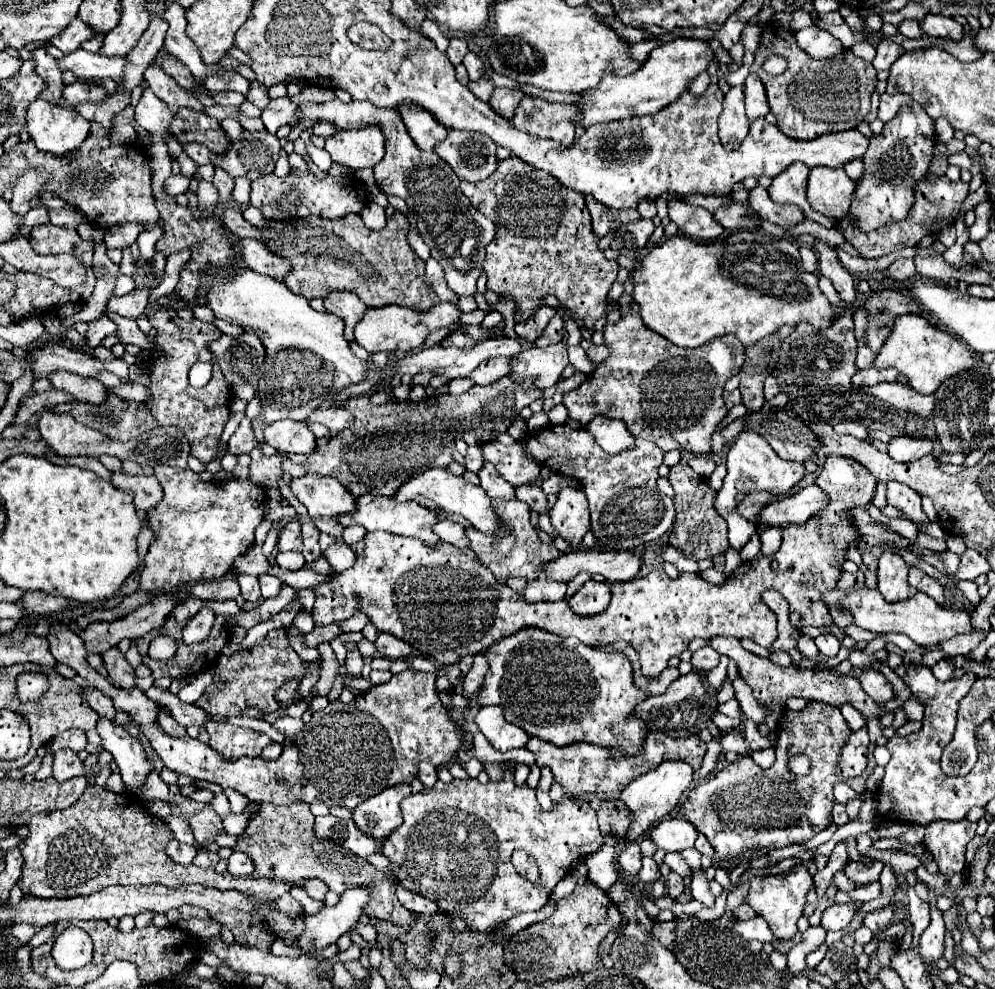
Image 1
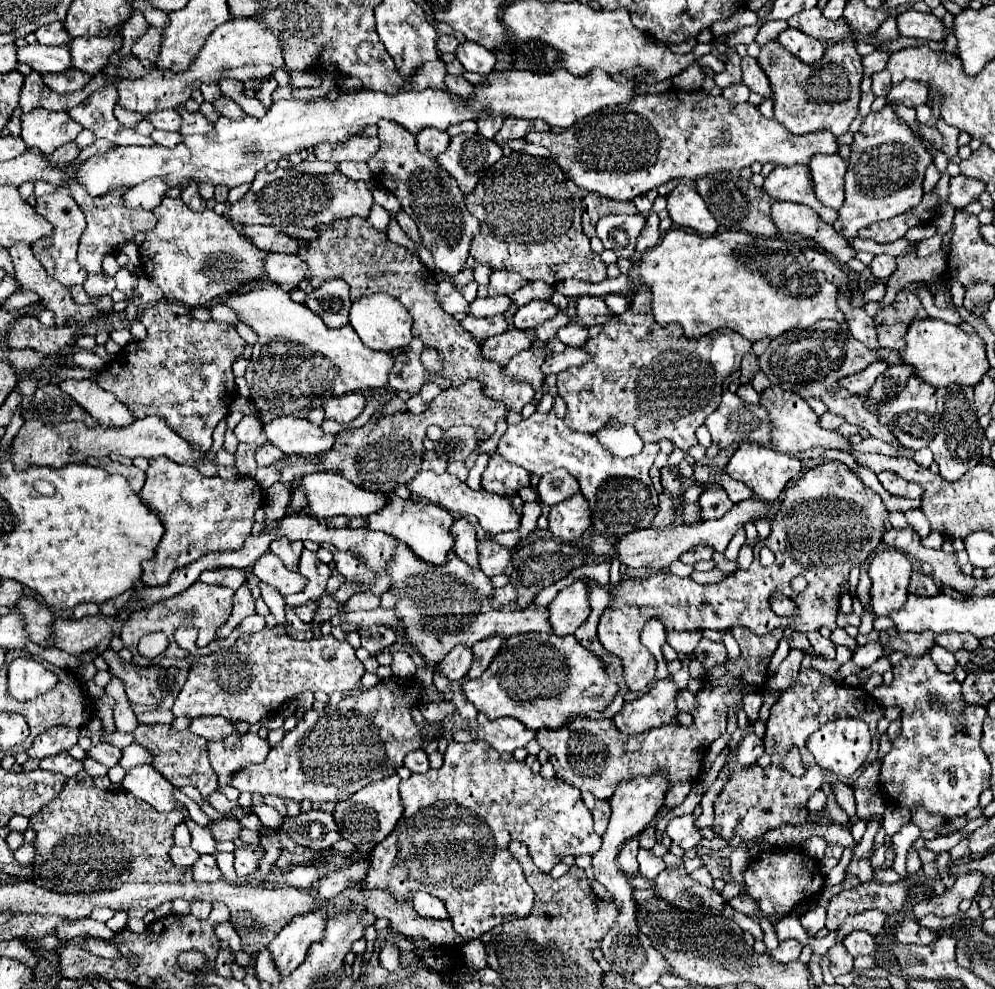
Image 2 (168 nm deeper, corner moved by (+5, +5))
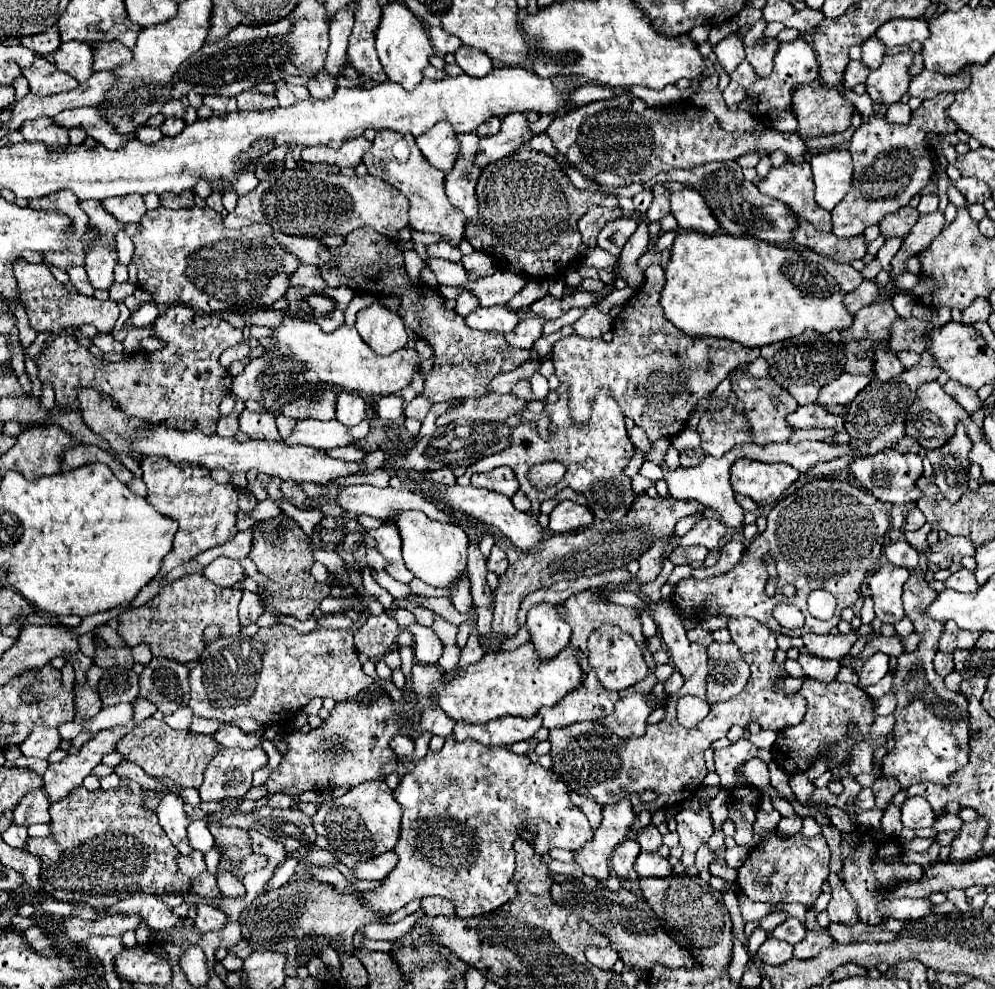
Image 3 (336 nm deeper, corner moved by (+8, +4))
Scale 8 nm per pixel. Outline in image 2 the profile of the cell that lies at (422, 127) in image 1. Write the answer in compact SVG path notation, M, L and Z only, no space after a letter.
M425 128L417 132L417 150L431 158L441 154L447 148L447 142L449 142L449 134L445 130Z

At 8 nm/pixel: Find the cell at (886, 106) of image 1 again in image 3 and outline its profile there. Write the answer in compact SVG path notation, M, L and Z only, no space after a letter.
M970 65L962 67L954 75L940 75L932 71L922 71L910 81L910 95L918 99L932 99L944 91L962 91L970 85Z

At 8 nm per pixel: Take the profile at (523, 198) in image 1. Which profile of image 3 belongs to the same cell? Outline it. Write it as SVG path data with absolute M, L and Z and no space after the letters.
M530 141L523 142L520 148L525 149L518 149L509 157L500 159L500 163L492 163L482 171L476 185L476 197L480 203L480 227L468 229L466 239L472 247L492 255L502 269L524 273L530 277L552 277L566 269L578 255L578 247L582 245L578 231L580 217L598 203L610 203L610 209L616 209L618 201L614 195L576 189L552 157L532 151L529 144Z

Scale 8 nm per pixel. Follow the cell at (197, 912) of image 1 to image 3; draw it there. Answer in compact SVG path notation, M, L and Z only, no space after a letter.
M202 903L198 905L198 917L196 917L196 927L200 931L220 931L228 925L228 915L222 913L220 909L216 909L214 905L208 905L208 903Z

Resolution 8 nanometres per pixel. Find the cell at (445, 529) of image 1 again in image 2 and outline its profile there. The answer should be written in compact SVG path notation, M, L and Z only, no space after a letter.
M457 518L449 526L449 534L453 536L453 542L455 542L455 554L463 562L467 562L471 566L477 566L477 538L475 538L475 528L465 518Z

